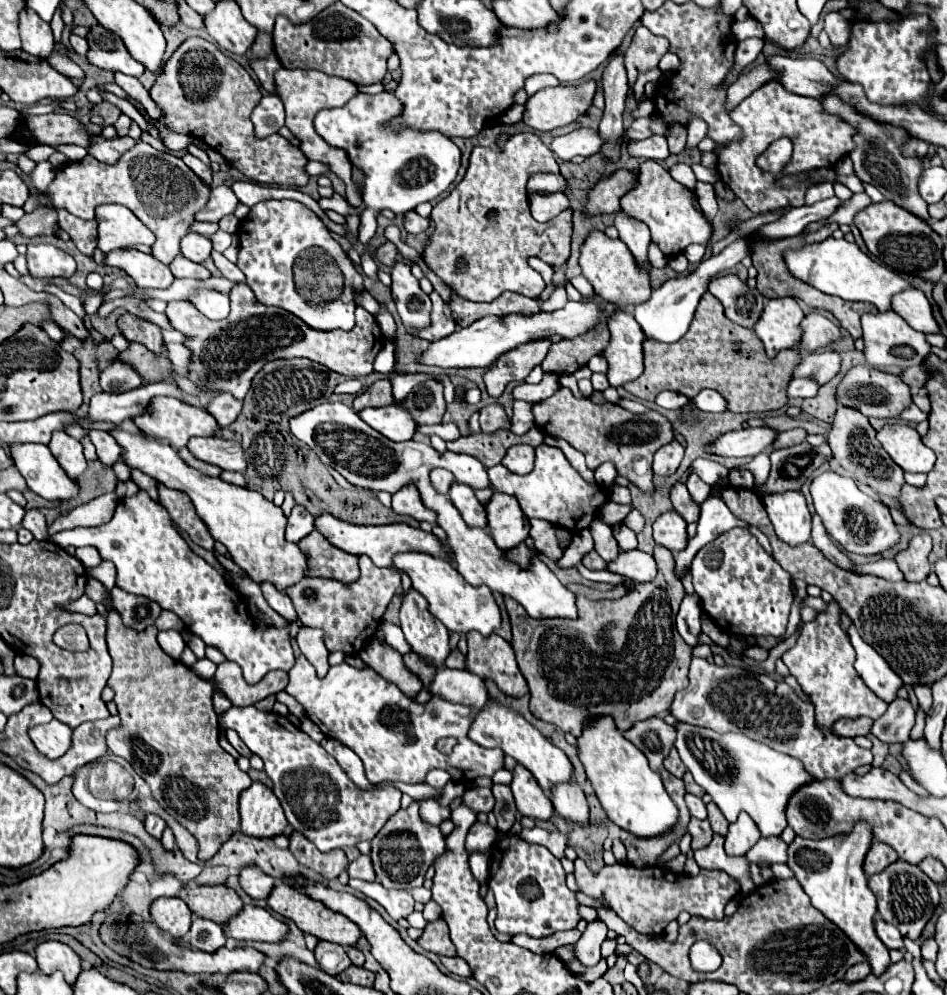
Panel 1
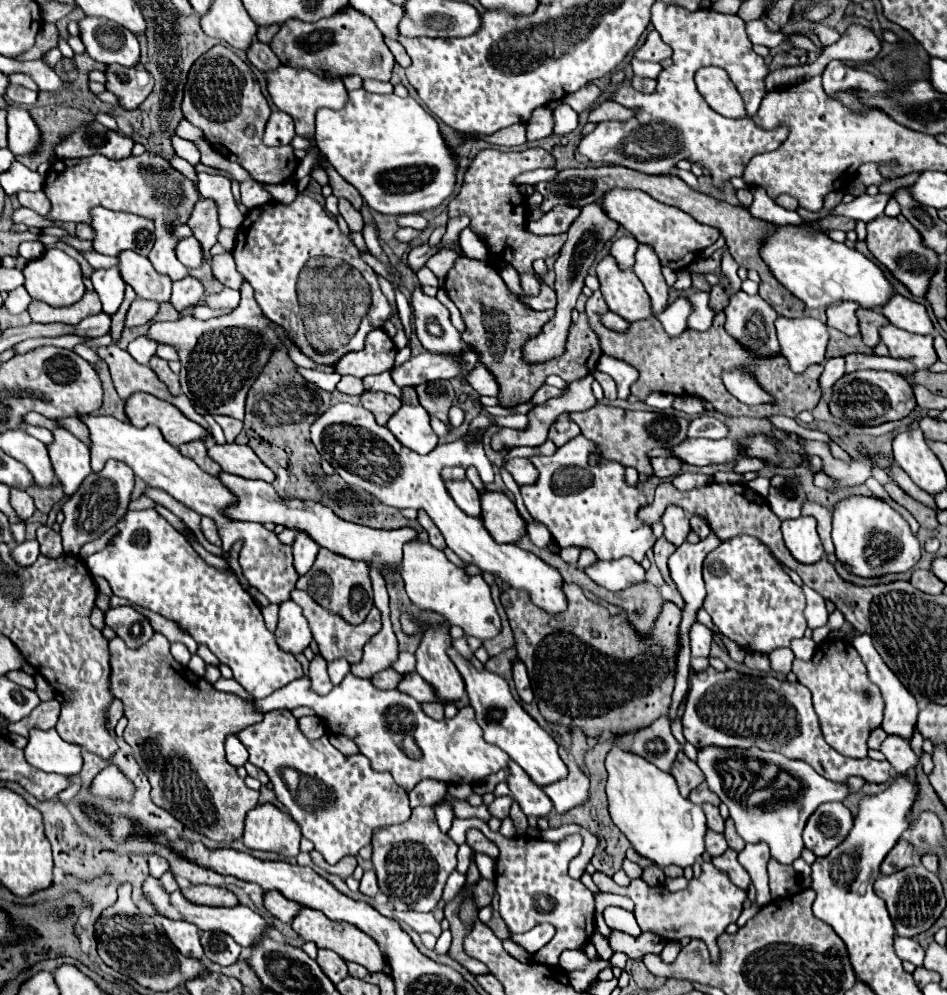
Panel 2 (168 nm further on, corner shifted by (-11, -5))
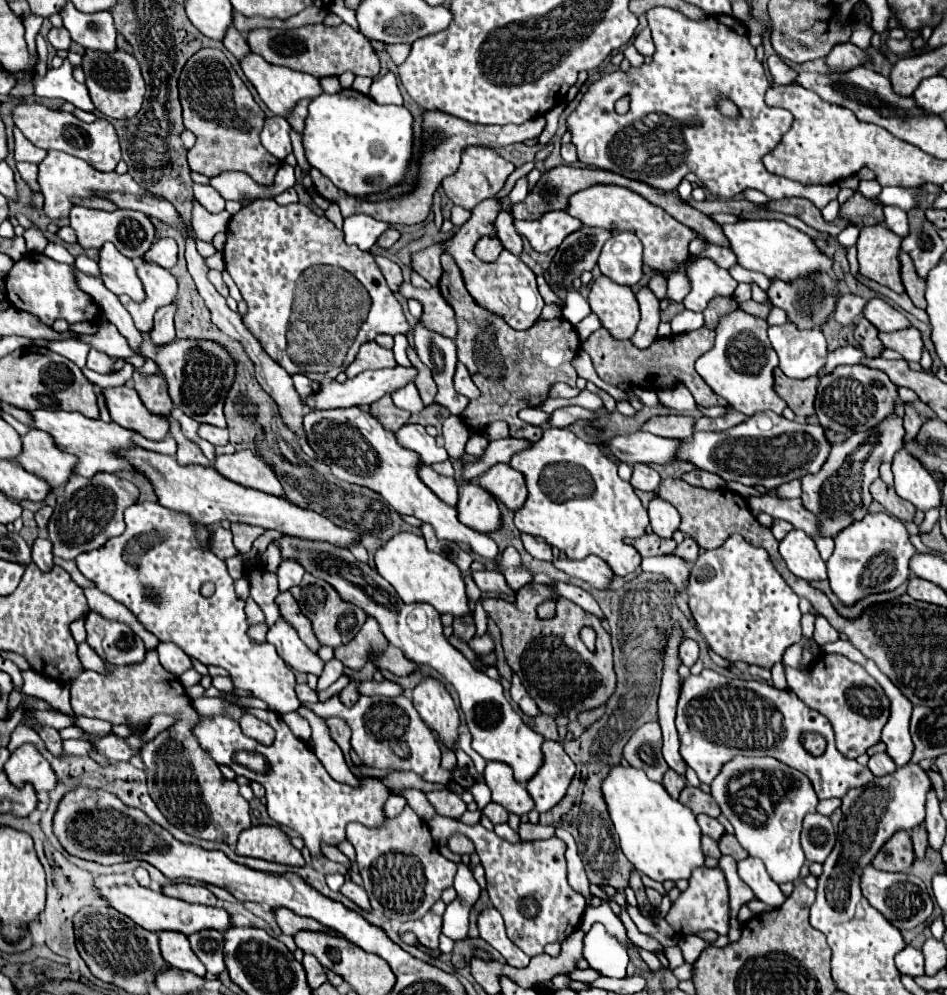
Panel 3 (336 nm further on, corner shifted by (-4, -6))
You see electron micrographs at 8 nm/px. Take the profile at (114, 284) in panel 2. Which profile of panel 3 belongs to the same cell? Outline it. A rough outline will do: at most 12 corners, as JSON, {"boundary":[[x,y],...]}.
{"boundary":[[87,255],[75,257],[75,265],[89,275],[101,277],[99,267]]}

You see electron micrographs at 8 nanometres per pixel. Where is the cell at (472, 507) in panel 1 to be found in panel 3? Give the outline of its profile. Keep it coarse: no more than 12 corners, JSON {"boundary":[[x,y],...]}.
{"boundary":[[421,465],[417,475],[441,501],[457,505],[453,477],[435,473]]}

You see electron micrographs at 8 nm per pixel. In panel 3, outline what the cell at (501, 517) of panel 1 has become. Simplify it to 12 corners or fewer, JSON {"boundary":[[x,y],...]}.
{"boundary":[[475,483],[459,487],[459,521],[489,533],[501,527],[497,501]]}

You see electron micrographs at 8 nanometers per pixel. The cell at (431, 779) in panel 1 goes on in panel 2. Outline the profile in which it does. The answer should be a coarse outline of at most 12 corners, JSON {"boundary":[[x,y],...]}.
{"boundary":[[422,780],[410,806],[434,806],[446,796],[442,780]]}

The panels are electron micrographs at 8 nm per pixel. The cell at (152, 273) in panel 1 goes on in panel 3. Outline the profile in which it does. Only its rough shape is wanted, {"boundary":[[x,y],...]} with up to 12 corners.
{"boundary":[[113,245],[99,249],[101,281],[111,293],[145,299],[133,261]]}

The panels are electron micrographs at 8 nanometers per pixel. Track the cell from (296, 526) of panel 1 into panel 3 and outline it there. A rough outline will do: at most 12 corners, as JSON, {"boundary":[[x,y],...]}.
{"boundary":[[281,561],[277,569],[279,591],[289,591],[303,579],[303,567]]}

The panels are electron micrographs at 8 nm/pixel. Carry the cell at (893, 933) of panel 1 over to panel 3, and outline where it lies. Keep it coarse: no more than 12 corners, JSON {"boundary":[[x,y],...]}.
{"boundary":[[907,945],[895,965],[909,977],[925,975],[923,953]]}

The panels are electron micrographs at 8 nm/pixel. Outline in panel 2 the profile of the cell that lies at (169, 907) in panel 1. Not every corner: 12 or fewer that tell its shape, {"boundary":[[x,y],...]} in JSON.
{"boundary":[[162,920],[170,942],[202,958],[200,930],[186,920]]}

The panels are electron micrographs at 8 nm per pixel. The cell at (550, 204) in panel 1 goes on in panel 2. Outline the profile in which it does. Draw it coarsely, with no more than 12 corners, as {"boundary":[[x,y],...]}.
{"boundary":[[556,206],[528,224],[534,234],[560,234],[580,208]]}

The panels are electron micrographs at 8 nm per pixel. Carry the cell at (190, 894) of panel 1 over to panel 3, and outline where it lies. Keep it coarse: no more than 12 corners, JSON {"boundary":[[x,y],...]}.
{"boundary":[[169,883],[161,893],[215,907],[217,897],[201,885]]}

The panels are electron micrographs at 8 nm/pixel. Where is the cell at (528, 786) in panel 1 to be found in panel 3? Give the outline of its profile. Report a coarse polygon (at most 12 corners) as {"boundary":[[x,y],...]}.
{"boundary":[[487,763],[483,779],[491,801],[509,813],[535,809],[531,795],[513,779],[509,765]]}

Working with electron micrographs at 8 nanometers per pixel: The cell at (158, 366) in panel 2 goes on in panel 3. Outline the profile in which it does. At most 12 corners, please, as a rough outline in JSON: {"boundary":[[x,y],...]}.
{"boundary":[[133,373],[133,389],[143,405],[169,417],[173,401],[159,375]]}

